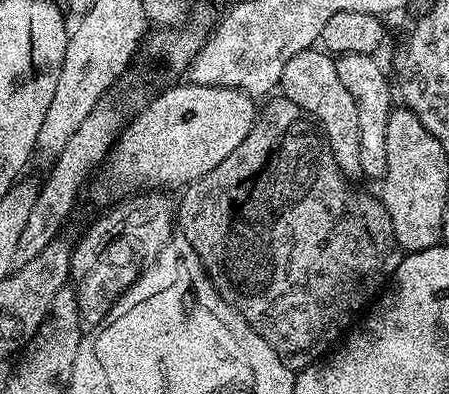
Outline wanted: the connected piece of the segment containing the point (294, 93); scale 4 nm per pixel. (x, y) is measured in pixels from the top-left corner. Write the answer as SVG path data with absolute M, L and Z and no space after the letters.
M316 46L294 54L294 58L286 62L286 70L282 70L279 87L284 88L283 95L290 102L294 102L303 112L308 113L318 125L340 173L349 178L359 177L358 106L354 98L350 98L350 90L342 86L333 57Z

